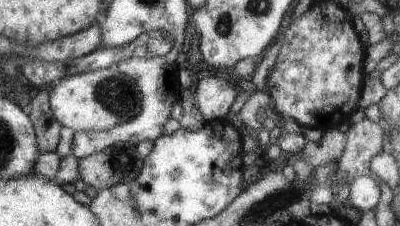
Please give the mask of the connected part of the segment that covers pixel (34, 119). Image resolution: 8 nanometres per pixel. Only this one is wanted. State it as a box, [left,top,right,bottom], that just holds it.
[28,84,63,153]

